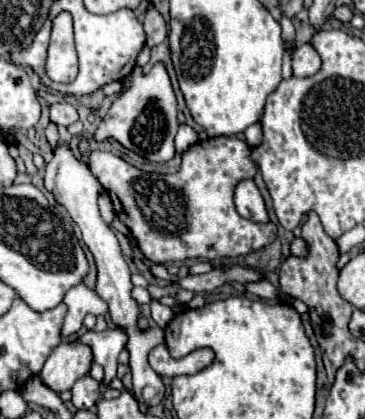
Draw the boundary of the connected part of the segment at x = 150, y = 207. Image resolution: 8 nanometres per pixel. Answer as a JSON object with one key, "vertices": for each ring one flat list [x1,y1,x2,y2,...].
{"vertices":[[237,136,207,138,183,154,179,172,159,176,141,172,109,152,93,152,89,170,113,200,115,214,129,228,141,252,157,264,181,262,187,258,237,258,263,248,277,238,275,224,255,224,237,214,233,188,237,180,255,176,257,168,249,158,249,146]]}

